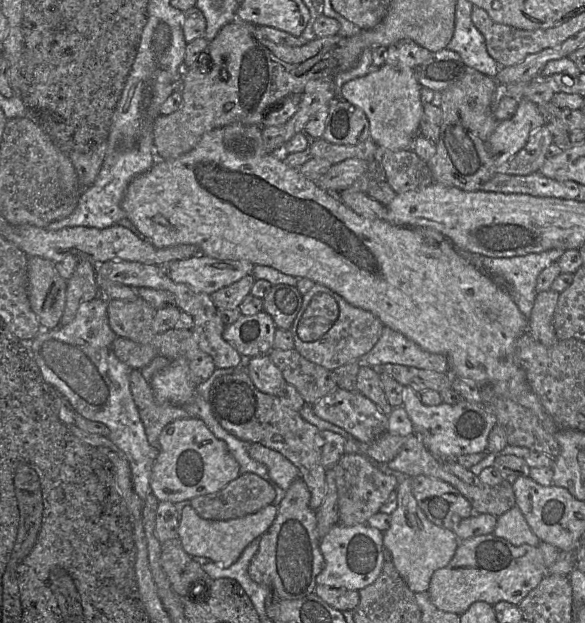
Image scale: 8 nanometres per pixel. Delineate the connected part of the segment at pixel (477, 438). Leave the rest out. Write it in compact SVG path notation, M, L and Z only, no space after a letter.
M404 386L402 407L413 424L413 433L421 439L428 451L441 461L487 452L489 434L497 424L496 416L482 403L464 400L456 405L442 402L437 406L426 406L420 399L420 392L409 386Z

